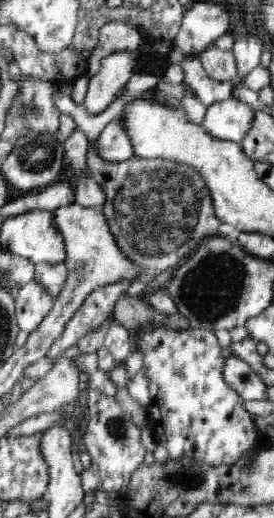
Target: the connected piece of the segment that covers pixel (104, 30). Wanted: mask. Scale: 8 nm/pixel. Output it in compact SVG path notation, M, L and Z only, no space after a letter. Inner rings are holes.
M110 19L99 29L97 44L87 60L87 75L99 72L100 60L118 51L134 51L142 47L143 36L137 28L122 20Z

